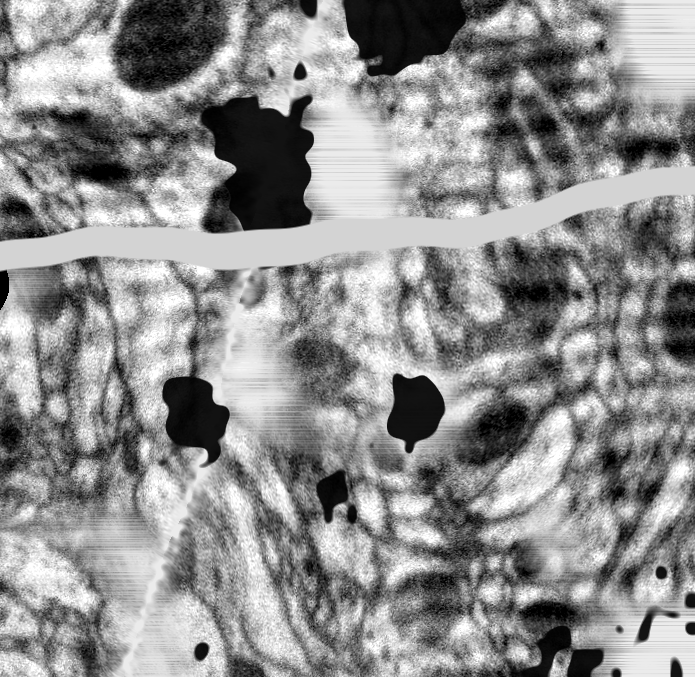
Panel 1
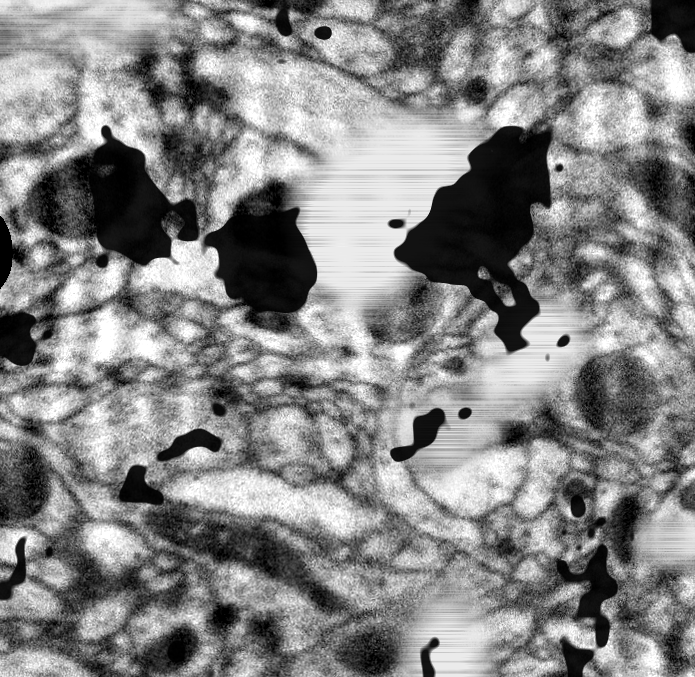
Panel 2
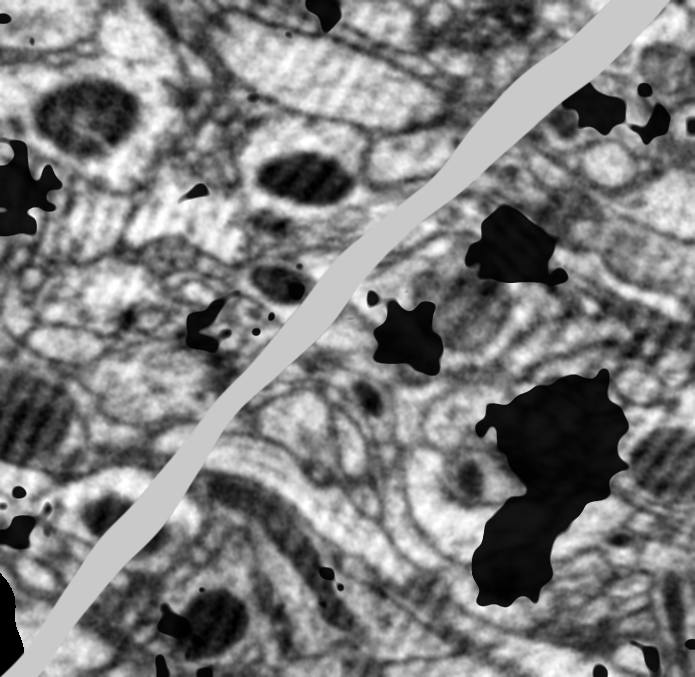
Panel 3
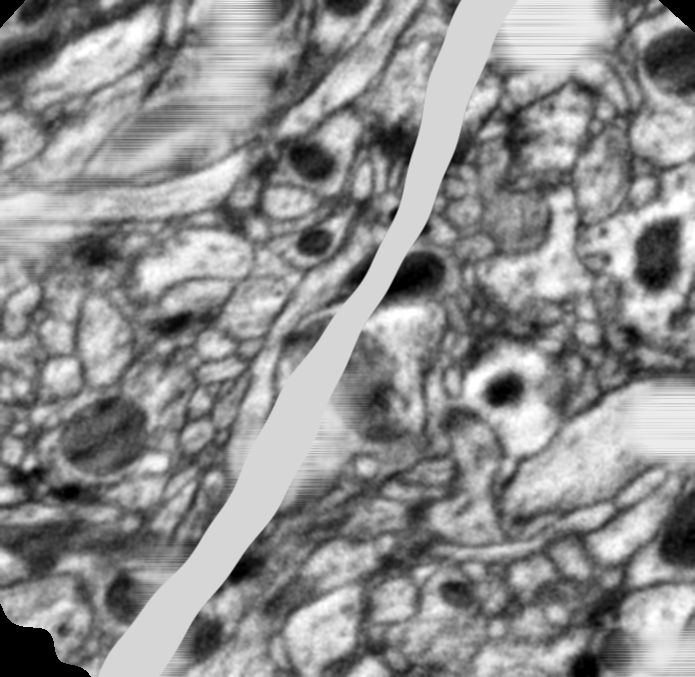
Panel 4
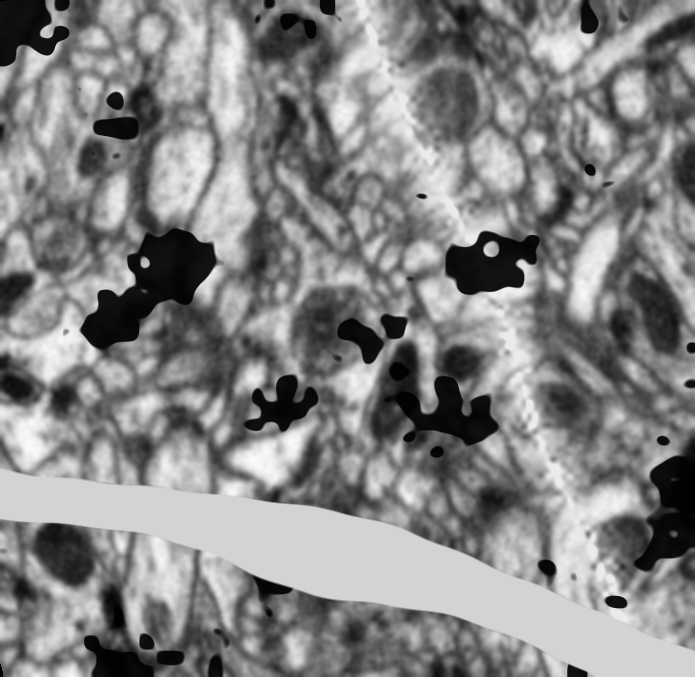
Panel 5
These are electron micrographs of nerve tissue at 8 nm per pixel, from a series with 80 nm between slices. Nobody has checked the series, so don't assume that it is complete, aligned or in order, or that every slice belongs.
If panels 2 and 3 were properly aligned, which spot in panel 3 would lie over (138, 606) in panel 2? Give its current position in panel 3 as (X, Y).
(182, 578)

